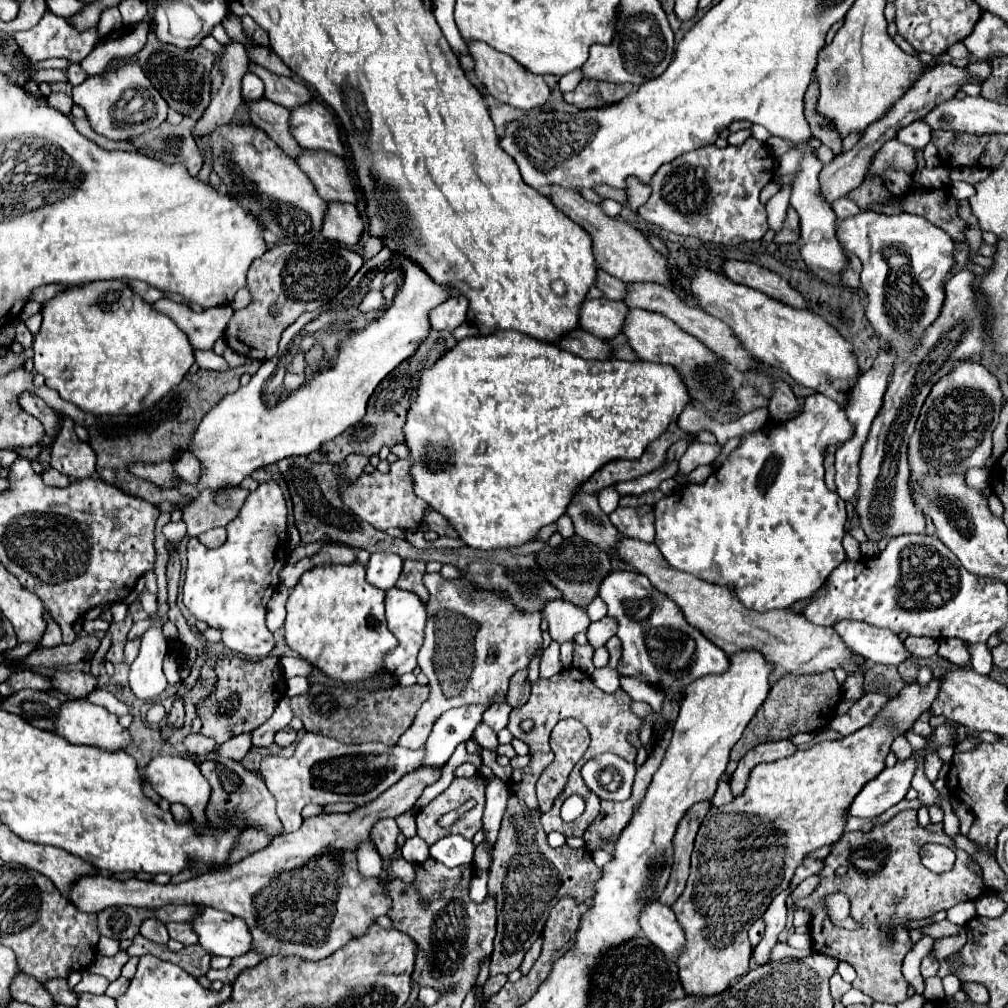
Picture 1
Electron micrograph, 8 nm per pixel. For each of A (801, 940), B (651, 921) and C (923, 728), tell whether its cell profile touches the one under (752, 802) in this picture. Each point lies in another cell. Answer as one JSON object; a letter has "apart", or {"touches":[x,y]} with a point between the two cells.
{"A":"apart","B":{"touches":[681,928]},"C":{"touches":[917,717]}}

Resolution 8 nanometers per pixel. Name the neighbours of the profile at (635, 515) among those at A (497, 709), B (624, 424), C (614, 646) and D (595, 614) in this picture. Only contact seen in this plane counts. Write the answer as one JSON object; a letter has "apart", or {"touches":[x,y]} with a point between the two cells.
{"A":"apart","B":"apart","C":"apart","D":"apart"}

